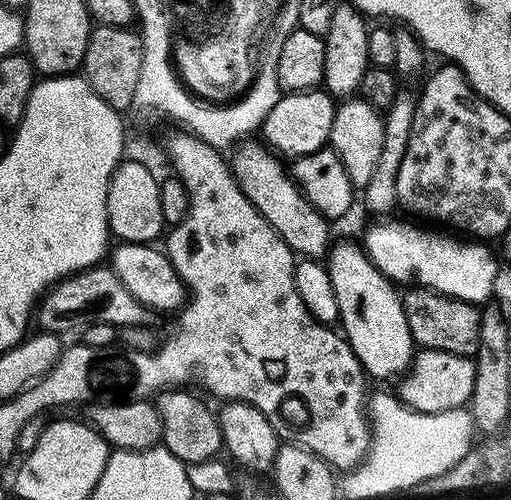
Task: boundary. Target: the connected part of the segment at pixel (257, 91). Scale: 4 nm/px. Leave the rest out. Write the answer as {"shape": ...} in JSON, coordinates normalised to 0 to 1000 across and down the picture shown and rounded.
{"shape":[[[286,76],[280,82],[276,140],[262,192],[262,210],[272,216],[307,220],[346,240],[364,262],[393,276],[427,300],[452,290],[460,280],[485,274],[487,266],[517,250],[530,216],[544,204],[550,182],[540,158],[497,162],[495,174],[468,198],[446,208],[407,208],[386,198],[344,148],[335,110],[339,100],[323,100],[319,76]]]}

